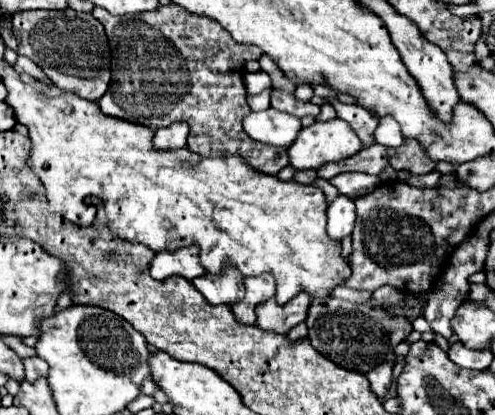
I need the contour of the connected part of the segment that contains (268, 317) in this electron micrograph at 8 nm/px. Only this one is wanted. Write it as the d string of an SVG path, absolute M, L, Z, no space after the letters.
M300 292L296 298L292 298L286 304L278 304L276 298L268 298L266 302L256 306L256 326L262 330L272 330L278 334L288 334L292 326L306 320L306 312L310 306L310 294Z

